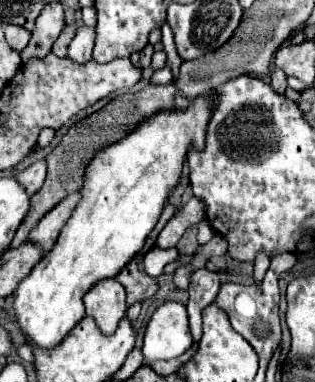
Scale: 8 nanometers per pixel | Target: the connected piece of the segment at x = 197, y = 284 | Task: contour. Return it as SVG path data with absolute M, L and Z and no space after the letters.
M199 269L191 275L191 285L189 285L189 303L187 309L191 313L191 333L193 341L199 343L201 339L201 311L215 301L219 293L219 275L211 273L207 269Z

